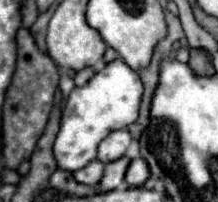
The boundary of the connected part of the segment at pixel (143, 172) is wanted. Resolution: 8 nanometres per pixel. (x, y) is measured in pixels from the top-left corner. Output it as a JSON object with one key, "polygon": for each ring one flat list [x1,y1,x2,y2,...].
{"polygon":[[143,158,131,160,129,170,127,170,127,174,125,174,127,184,131,184,131,186,143,186,143,182,145,182,147,178,149,178,149,166,147,166,147,162,145,162]]}

